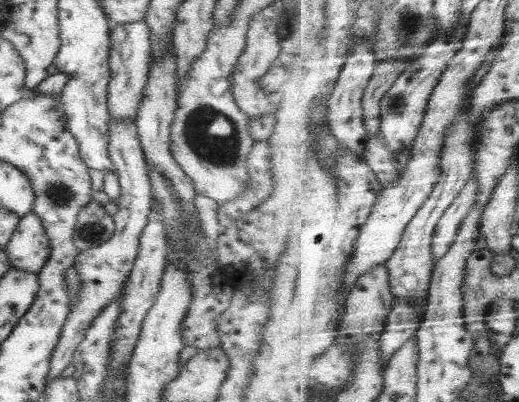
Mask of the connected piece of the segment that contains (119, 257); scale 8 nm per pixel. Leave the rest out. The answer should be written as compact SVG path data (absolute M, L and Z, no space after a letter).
M110 119L108 123L108 153L118 173L121 194L117 201L118 211L113 216L115 223L114 233L108 241L96 247L80 250L76 256L76 269L81 277L81 297L76 306L70 308L70 313L64 326L61 337L50 359L50 372L46 376L46 385L54 379L62 377L62 371L73 361L74 351L82 342L91 320L108 304L113 301L127 282L132 272L134 260L138 255L139 239L148 222L148 214L153 201L151 194L150 174L146 168L145 155L138 139L135 123L116 123Z

